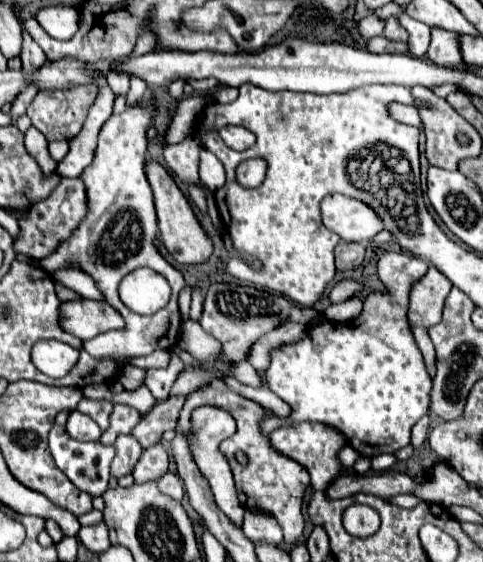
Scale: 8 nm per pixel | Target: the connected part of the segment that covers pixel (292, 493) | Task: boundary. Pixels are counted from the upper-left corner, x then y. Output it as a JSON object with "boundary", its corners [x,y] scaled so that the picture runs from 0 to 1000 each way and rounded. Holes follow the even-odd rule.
{"boundary":[[[422,689],[422,692],[398,699],[385,710],[385,717],[381,717],[373,731],[366,756],[383,772],[398,769],[393,738],[398,728],[410,724],[410,721],[443,721],[443,724],[455,724],[455,728],[472,731],[484,742],[484,749],[493,753],[493,767],[484,770],[484,778],[472,778],[455,795],[460,795],[460,806],[476,820],[497,895],[509,906],[551,909],[551,913],[567,916],[576,923],[580,938],[588,941],[588,966],[592,970],[609,970],[613,959],[625,952],[625,938],[629,938],[629,923],[625,923],[625,881],[629,881],[634,867],[642,863],[642,845],[638,845],[634,831],[625,831],[609,817],[600,817],[600,813],[584,810],[580,802],[571,802],[559,792],[555,774],[542,770],[538,753],[555,742],[555,728],[547,728],[530,714],[518,714],[518,710],[509,710],[509,706],[476,696],[476,692]],[[489,802],[501,802],[513,813],[509,827],[493,824]]]}

